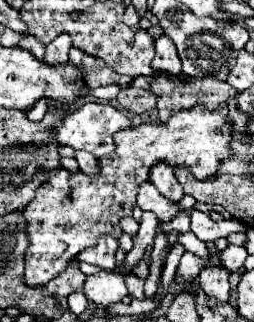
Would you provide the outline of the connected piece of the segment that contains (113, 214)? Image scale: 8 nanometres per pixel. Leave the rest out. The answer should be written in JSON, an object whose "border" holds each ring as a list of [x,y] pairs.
{"border":[[[223,103],[219,109],[209,111],[203,105],[195,105],[185,111],[177,111],[171,115],[165,123],[141,123],[137,127],[129,127],[125,131],[119,131],[115,135],[115,151],[98,159],[100,171],[97,175],[85,175],[81,171],[77,173],[65,173],[57,171],[49,175],[49,179],[37,187],[35,199],[23,209],[23,217],[27,221],[27,235],[29,235],[29,247],[25,251],[25,285],[37,287],[45,285],[51,279],[55,279],[71,259],[75,259],[83,249],[95,247],[99,235],[113,235],[117,241],[121,239],[121,225],[119,221],[127,215],[131,215],[135,203],[137,203],[137,189],[141,183],[151,181],[149,171],[155,163],[167,163],[171,167],[189,167],[191,173],[197,179],[209,179],[217,175],[219,163],[231,157],[231,121],[229,121],[229,109],[227,103]]]}

